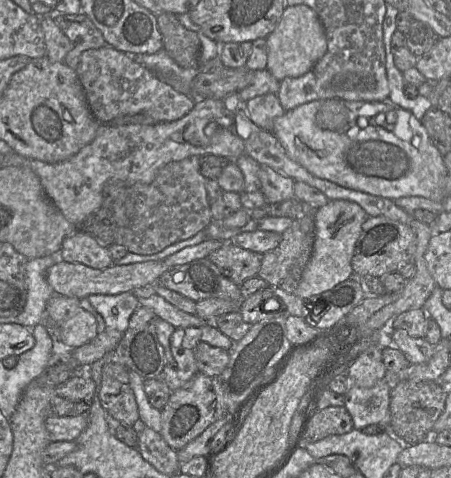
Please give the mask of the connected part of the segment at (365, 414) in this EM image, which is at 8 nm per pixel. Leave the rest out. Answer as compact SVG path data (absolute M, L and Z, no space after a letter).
M383 379L371 388L360 388L351 384L344 395L344 407L351 415L355 429L362 431L372 424L390 426L392 384L389 379Z

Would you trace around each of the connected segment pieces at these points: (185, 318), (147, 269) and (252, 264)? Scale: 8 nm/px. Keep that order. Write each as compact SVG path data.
M157 294L147 298L138 298L138 301L140 306L150 308L158 318L172 324L175 328L200 327L210 323L196 315L179 310Z
M163 260L121 266L112 264L104 269L94 269L80 263L59 261L47 270L46 278L55 294L82 300L89 295L116 295L124 292L133 292L135 289L144 286L154 285L159 277L168 270L169 267Z
M228 241L206 258L214 263L225 277L240 286L245 280L257 276L263 254Z

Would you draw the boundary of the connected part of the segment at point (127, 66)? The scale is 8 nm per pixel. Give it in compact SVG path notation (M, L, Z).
M107 44L85 50L80 55L75 72L89 108L100 123L110 123L116 118L135 114L149 115L155 122L170 122L183 117L193 108L193 97L176 91L129 55Z

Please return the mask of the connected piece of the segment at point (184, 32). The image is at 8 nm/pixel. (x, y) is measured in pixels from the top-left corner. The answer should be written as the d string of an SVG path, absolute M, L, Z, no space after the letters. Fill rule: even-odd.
M157 14L157 24L163 38L163 48L182 68L199 66L200 40L195 32L186 29L177 15Z

